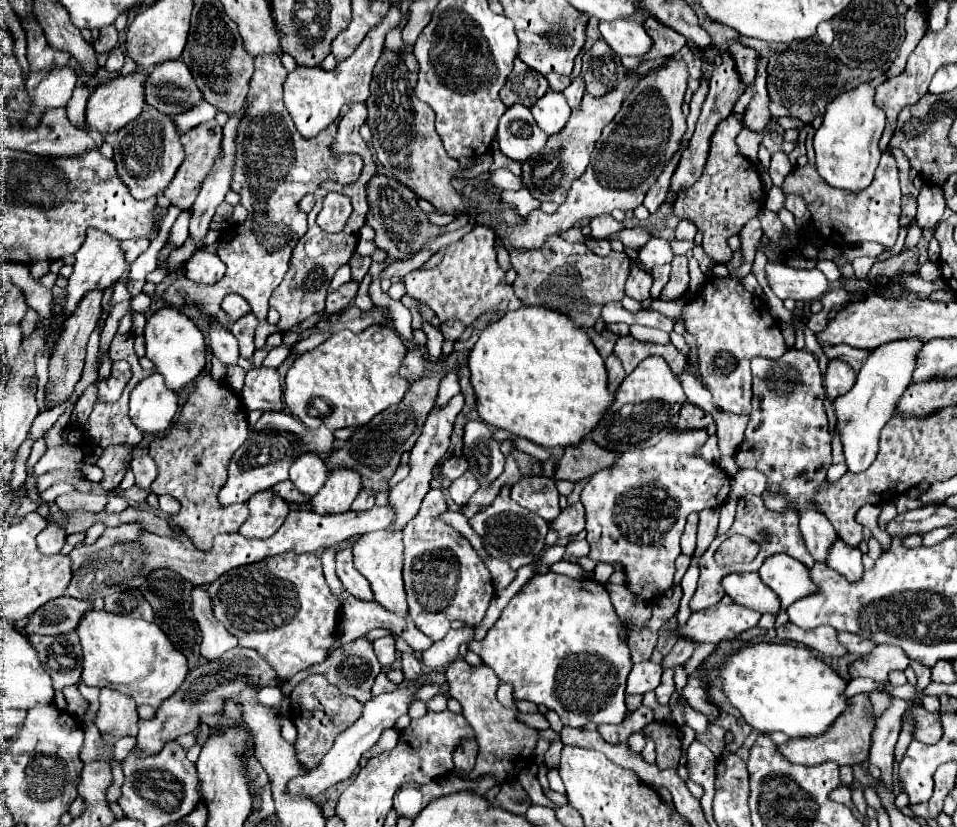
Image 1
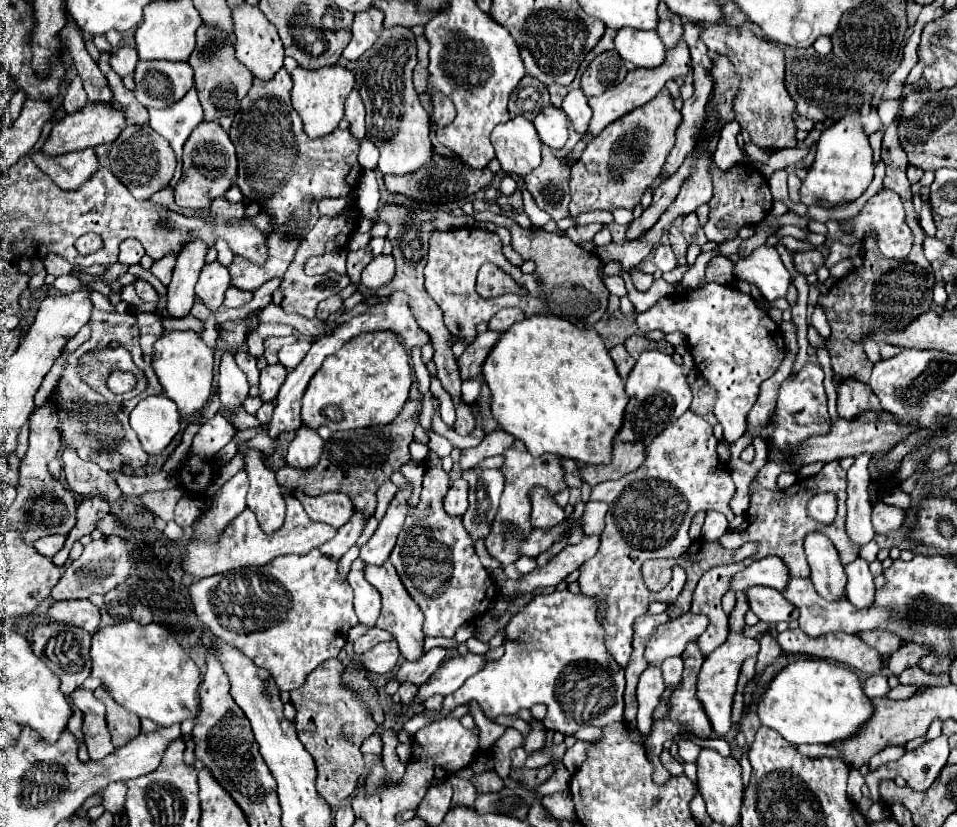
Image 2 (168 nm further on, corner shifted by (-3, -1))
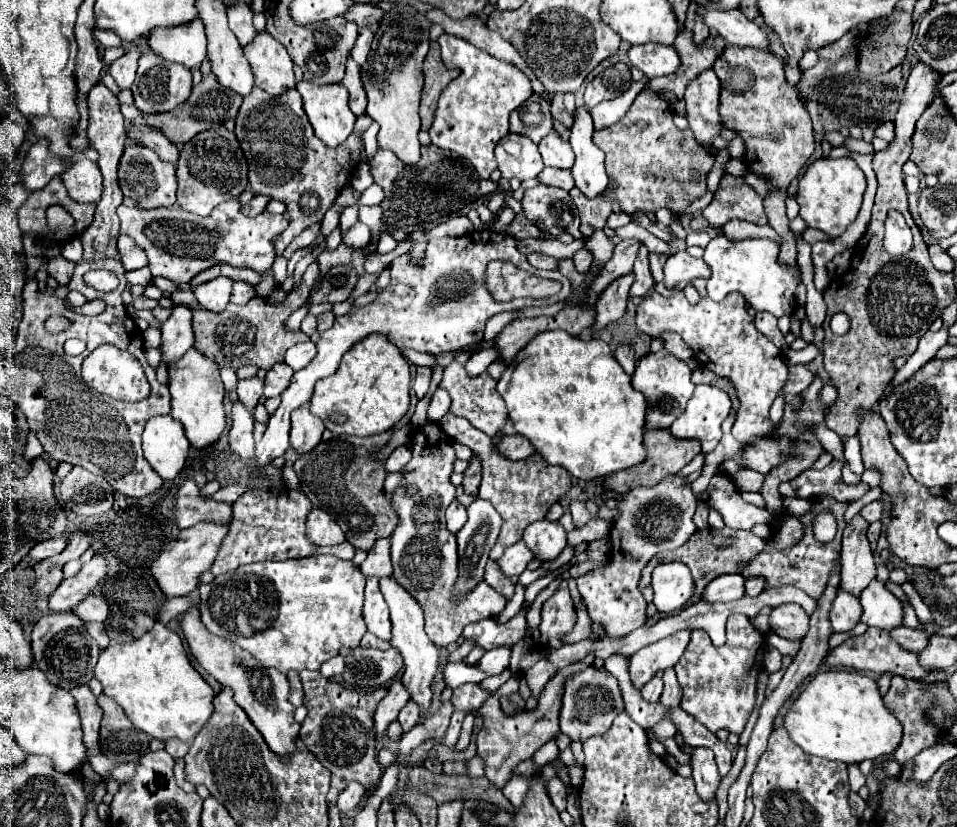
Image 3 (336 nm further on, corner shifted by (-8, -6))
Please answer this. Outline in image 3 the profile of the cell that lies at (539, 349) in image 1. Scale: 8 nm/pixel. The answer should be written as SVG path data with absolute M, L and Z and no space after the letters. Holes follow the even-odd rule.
M562 330L542 332L508 364L496 390L508 406L516 432L526 436L548 464L558 464L580 480L608 476L646 460L642 444L646 432L646 398L632 388L630 376L618 366L610 346L602 340L584 342Z

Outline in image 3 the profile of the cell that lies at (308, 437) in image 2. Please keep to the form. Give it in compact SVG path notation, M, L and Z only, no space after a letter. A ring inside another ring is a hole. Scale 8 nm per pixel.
M304 404L292 412L290 444L298 454L310 452L322 440L324 424L310 412L310 404Z

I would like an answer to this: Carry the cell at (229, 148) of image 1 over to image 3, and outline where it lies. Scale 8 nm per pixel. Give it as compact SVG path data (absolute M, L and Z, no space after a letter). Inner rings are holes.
M176 306L172 316L160 328L162 330L160 352L162 352L162 362L166 364L166 368L178 362L182 354L190 350L194 344L194 332L192 332L190 318L192 318L192 312L188 308Z

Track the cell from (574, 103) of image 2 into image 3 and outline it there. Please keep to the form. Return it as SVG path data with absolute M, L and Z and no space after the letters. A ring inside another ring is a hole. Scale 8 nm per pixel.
M578 108L570 134L570 146L576 154L572 178L574 186L586 198L600 196L608 184L608 176L604 170L604 154L594 146L592 132L594 132L592 116L588 114L586 108Z

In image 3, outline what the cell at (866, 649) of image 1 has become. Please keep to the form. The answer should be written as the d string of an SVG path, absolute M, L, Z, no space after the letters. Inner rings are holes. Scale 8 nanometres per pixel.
M908 626L896 628L896 632L890 632L890 636L904 648L910 648L910 652L922 652L930 640L930 634L926 630L908 628Z

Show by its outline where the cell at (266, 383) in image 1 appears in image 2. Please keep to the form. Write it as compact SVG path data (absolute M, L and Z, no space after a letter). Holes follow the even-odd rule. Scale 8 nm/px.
M279 363L277 365L267 365L261 371L261 377L259 377L259 397L261 397L261 401L265 401L265 403L275 401L285 377L287 377L285 367L281 367Z

